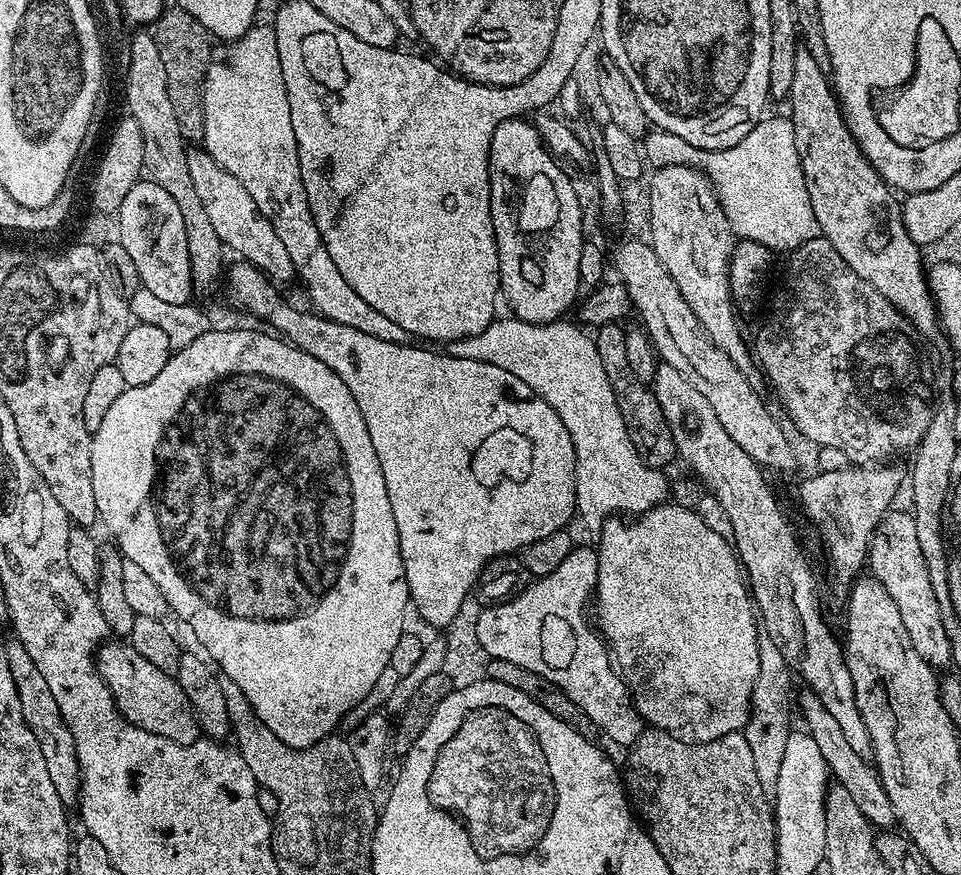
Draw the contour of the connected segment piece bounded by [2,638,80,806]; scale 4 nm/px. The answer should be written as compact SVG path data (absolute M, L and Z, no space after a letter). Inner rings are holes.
M15 638L3 641L2 646L6 650L6 666L10 666L10 678L14 678L14 690L18 690L18 702L22 702L22 718L26 718L30 734L34 734L42 746L42 758L46 762L46 771L50 773L50 782L54 782L54 790L58 790L58 798L62 798L65 806L75 805L80 794L80 767L74 750L74 734L70 734L58 710L58 702L54 702L54 694L50 694L50 685L38 671L26 646L22 646L22 642Z

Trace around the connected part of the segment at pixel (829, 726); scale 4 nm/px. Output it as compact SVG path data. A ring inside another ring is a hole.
M810 690L800 698L800 710L804 718L805 731L817 743L818 750L822 753L822 758L826 759L826 764L835 783L840 784L849 792L850 798L866 814L866 818L872 823L873 829L892 830L897 827L896 815L894 814L894 802L890 802L890 794L886 794L884 784L880 780L880 775L876 773L875 767L869 761L862 759L846 742L845 736L842 735L842 729L838 727L838 722L831 717L830 712L816 694Z

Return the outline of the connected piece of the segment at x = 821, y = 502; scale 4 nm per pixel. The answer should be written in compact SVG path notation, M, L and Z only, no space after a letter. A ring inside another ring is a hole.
M892 462L843 467L810 477L800 488L800 500L809 518L824 527L824 536L828 539L828 556L838 568L841 578L846 580L860 567L865 567L872 535L893 507L892 499L899 494L900 483L903 480L905 483L906 472L905 469L903 472L895 468Z

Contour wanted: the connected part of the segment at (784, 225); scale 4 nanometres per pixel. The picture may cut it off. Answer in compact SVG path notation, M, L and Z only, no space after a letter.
M787 115L768 119L761 119L742 142L713 152L690 146L690 142L678 138L678 134L652 130L643 137L642 155L653 169L690 166L704 173L712 183L733 233L740 240L753 240L770 250L777 248L788 254L802 246L802 242L819 236L820 227L810 207L810 194L806 194L806 178L802 174L802 162L798 162L791 119Z

